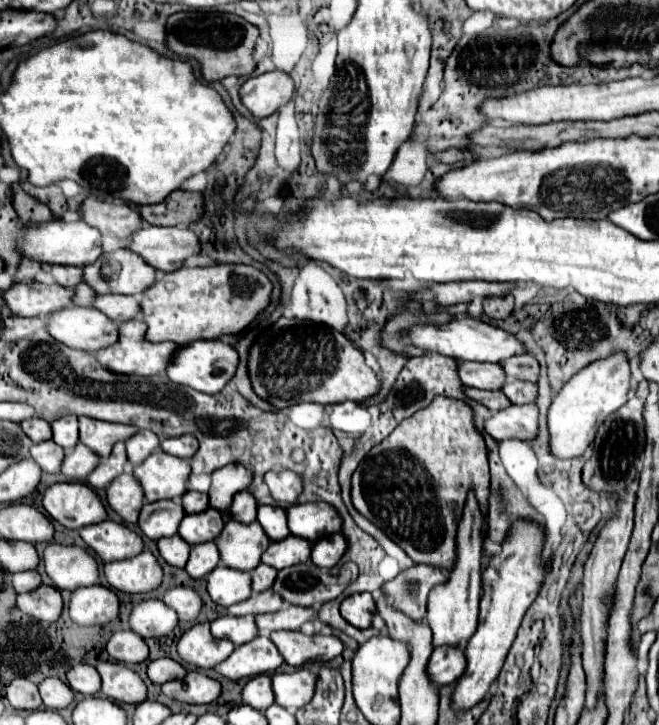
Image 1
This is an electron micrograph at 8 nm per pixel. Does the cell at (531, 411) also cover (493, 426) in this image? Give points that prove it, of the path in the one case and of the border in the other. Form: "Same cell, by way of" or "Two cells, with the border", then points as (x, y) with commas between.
Same cell, by way of (512, 419)

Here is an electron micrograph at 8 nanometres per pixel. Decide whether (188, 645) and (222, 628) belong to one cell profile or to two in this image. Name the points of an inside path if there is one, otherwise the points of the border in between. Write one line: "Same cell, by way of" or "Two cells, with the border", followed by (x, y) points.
Two cells, with the border (209, 623), (210, 633), (214, 637), (217, 637), (218, 639), (229, 639), (230, 641), (232, 641), (232, 643), (234, 643), (235, 647)

